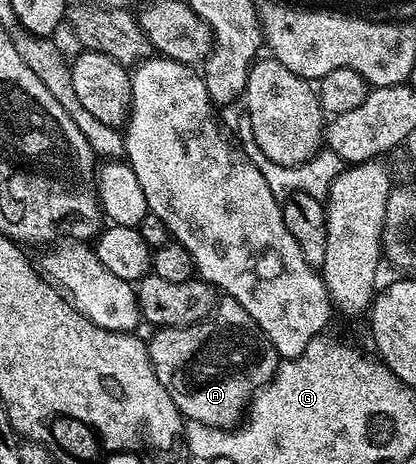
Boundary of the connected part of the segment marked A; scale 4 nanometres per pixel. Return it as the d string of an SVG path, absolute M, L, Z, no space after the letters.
M222 297L202 322L190 326L162 326L148 339L149 359L167 388L181 417L208 426L233 428L242 421L254 394L268 384L279 365L279 355L263 328L251 320L247 308Z

